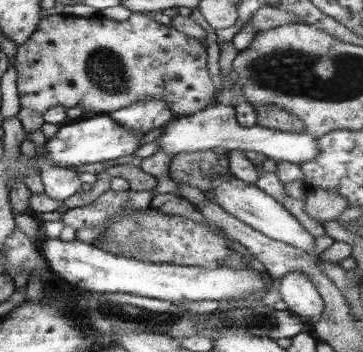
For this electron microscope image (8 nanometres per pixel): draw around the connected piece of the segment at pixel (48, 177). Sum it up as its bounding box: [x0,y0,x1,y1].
[39,164,84,201]

